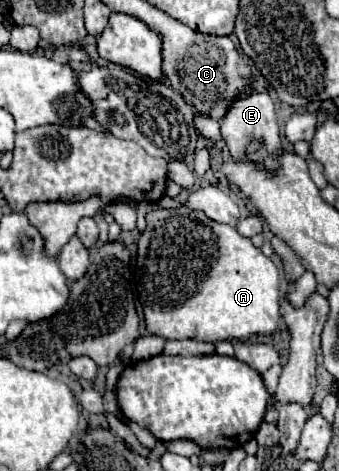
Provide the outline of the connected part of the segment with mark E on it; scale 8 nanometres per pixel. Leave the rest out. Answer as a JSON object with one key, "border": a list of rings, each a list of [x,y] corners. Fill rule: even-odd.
{"border":[[[252,87],[244,89],[232,101],[232,105],[228,107],[224,119],[220,121],[220,131],[222,131],[222,141],[228,145],[230,155],[234,159],[244,159],[246,157],[244,149],[250,143],[250,139],[254,139],[254,137],[262,137],[266,141],[266,147],[268,147],[270,155],[280,153],[280,131],[278,131],[278,125],[276,125],[274,103],[272,103],[268,93],[260,93],[260,91],[252,89]]]}

